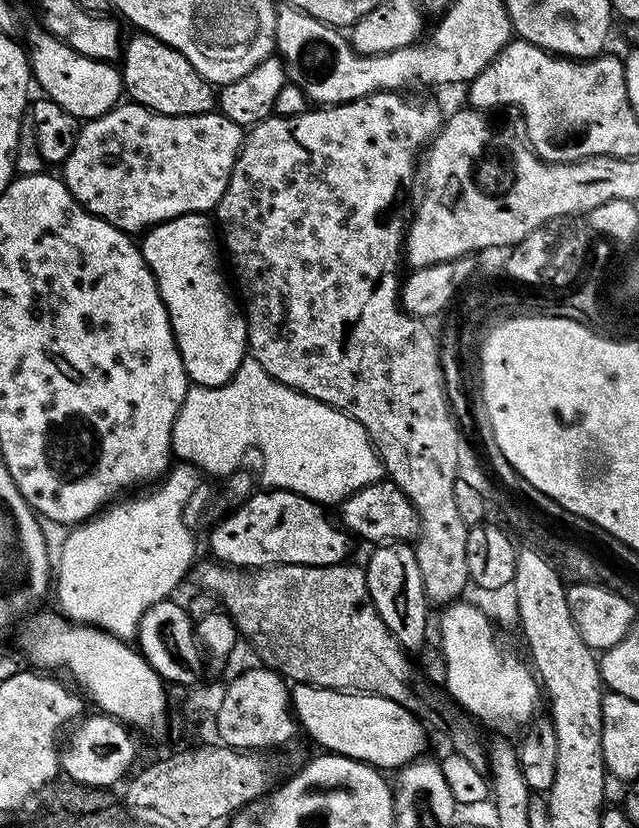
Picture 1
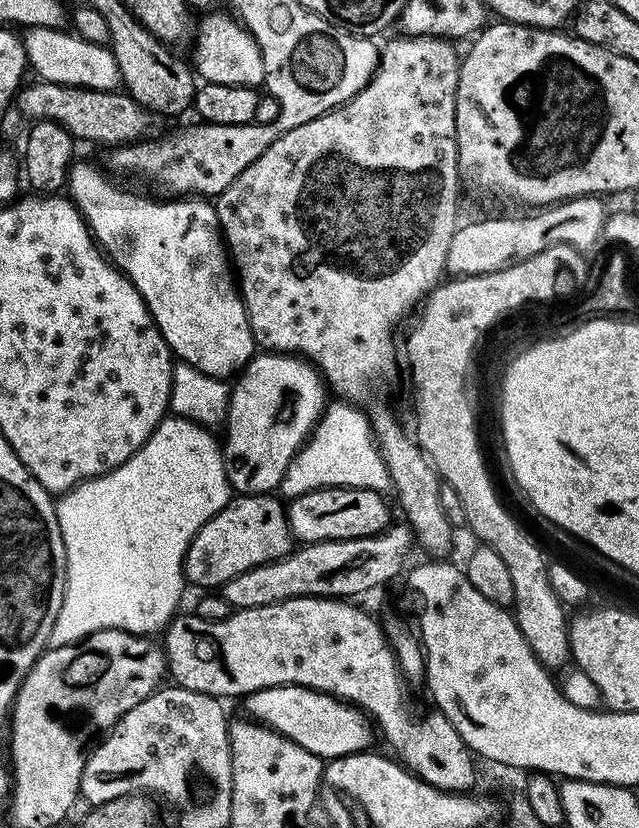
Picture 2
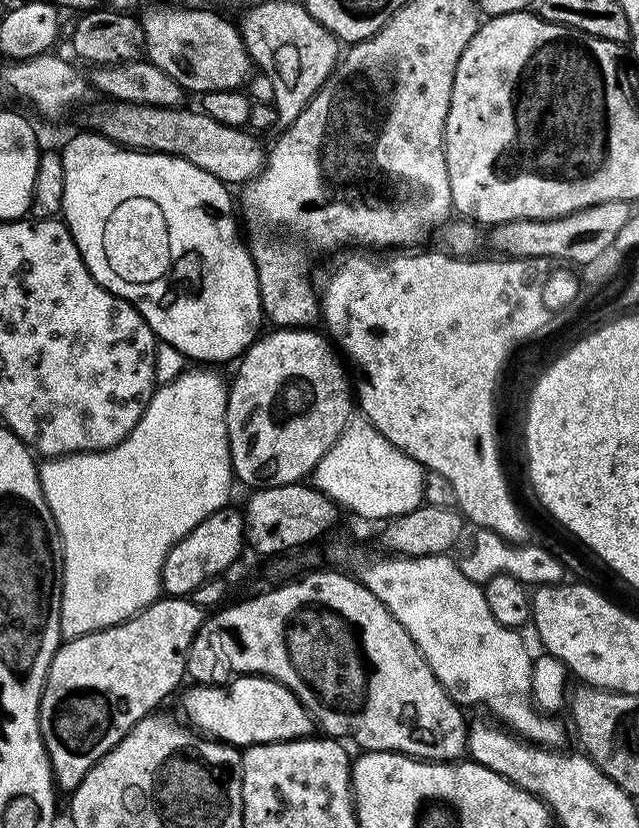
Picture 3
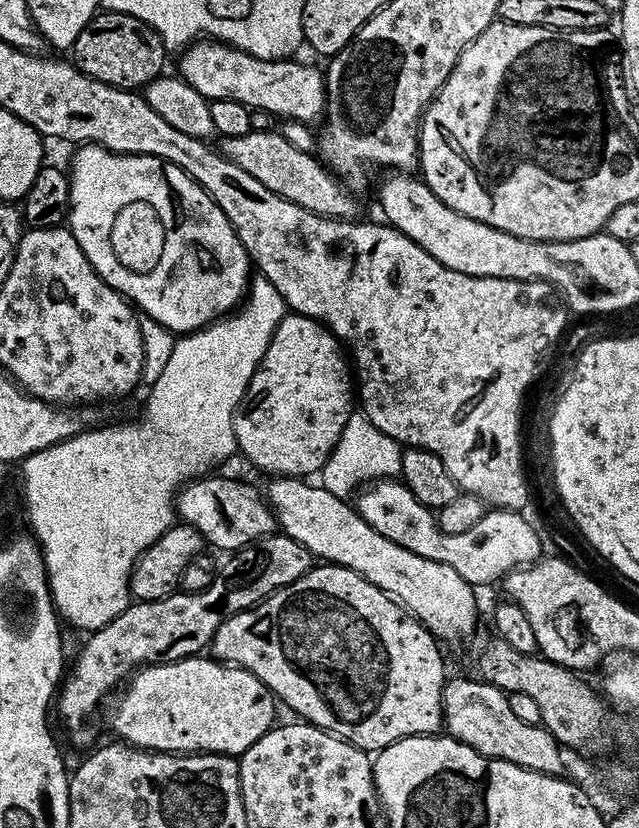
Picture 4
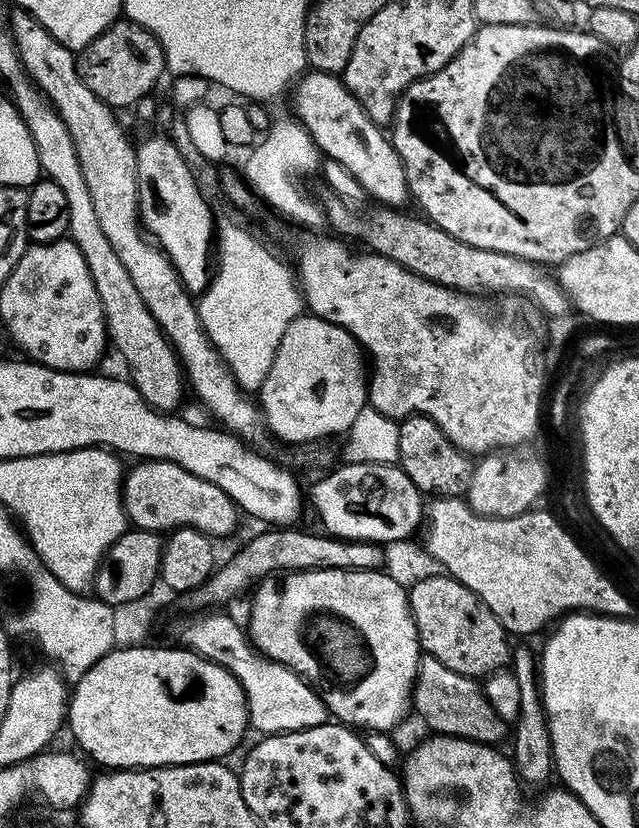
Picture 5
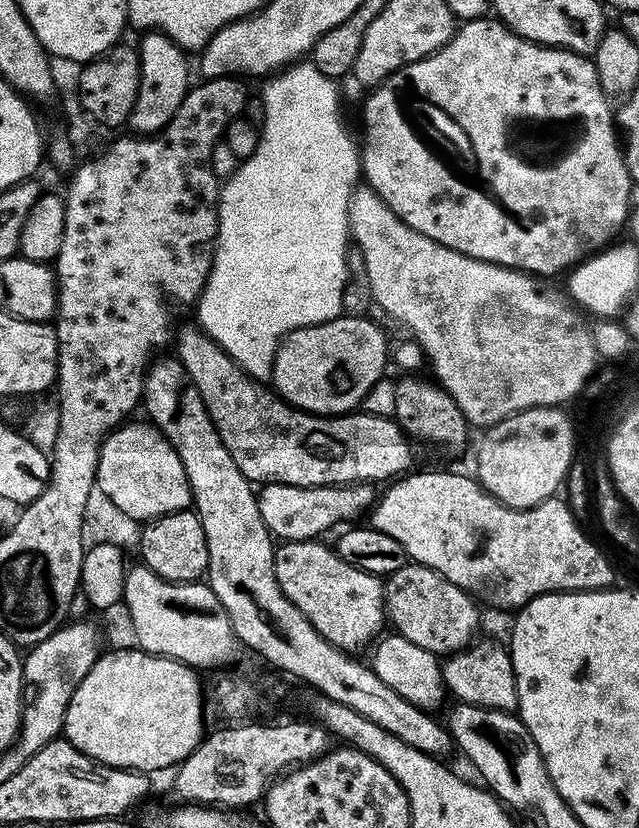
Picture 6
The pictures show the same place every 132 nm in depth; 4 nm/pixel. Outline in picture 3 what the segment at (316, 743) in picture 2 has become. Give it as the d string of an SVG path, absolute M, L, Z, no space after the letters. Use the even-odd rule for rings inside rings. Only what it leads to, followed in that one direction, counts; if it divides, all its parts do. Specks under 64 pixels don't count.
M237 675L233 684L225 688L217 686L192 686L184 696L184 712L187 723L195 731L214 740L233 746L247 746L249 744L273 744L283 740L303 740L313 735L314 721L311 714L302 706L300 699L286 686L269 676Z

